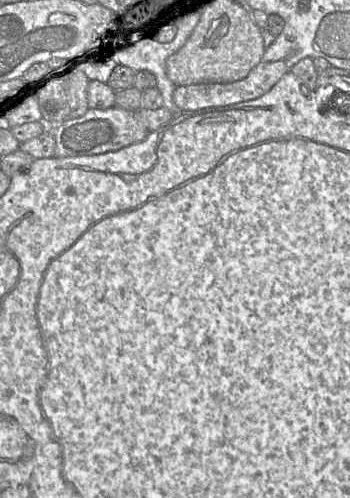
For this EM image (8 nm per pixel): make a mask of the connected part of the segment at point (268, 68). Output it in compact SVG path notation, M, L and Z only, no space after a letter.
M261 61L242 80L230 83L202 83L176 87L173 101L182 111L197 111L210 107L222 107L260 98L269 92L290 69L284 61Z

